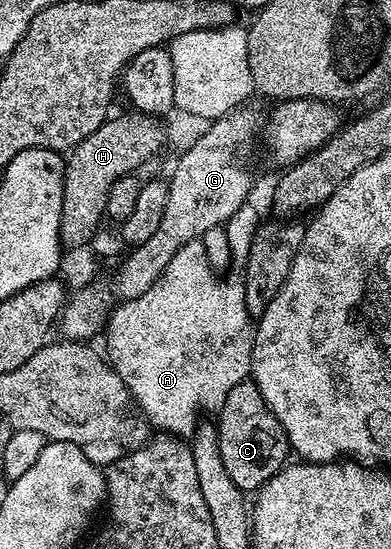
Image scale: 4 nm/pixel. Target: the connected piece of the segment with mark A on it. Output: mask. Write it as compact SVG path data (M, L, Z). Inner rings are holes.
M187 242L173 255L165 273L144 294L116 306L107 320L106 354L111 366L127 386L132 400L159 427L157 429L166 434L192 436L200 422L201 411L216 412L229 390L250 376L255 339L243 339L243 323L248 323L253 317L245 305L242 276L235 273L226 279L221 277L203 257L202 242ZM203 275L207 275L207 287L215 287L215 291L223 291L223 295L211 295L203 285Z

